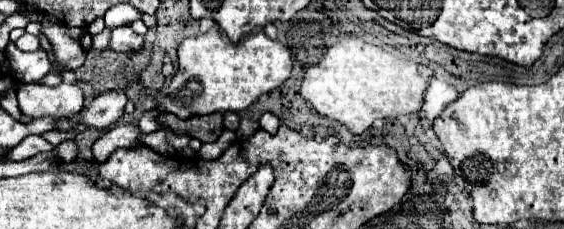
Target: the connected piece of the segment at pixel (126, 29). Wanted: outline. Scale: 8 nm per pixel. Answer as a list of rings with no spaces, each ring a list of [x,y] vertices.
[[[119,26],[111,34],[109,48],[115,52],[135,52],[141,50],[145,44],[145,36],[139,36],[131,30],[131,26]]]

